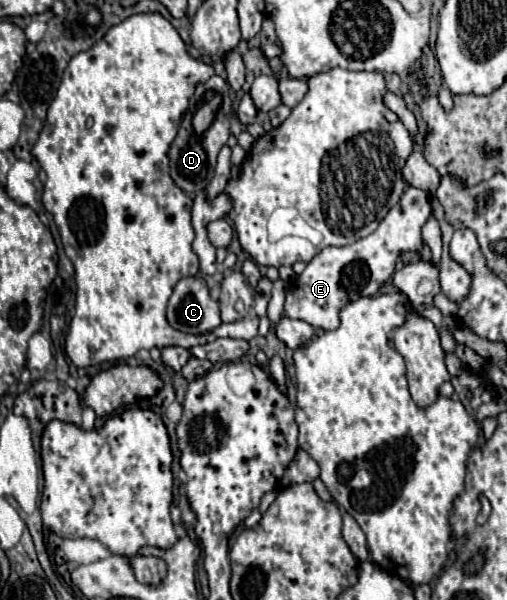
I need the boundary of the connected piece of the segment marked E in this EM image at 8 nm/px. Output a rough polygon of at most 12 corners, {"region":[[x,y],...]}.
{"region":[[408,187],[374,233],[326,247],[288,287],[284,316],[336,329],[346,303],[426,245],[430,195]]}

